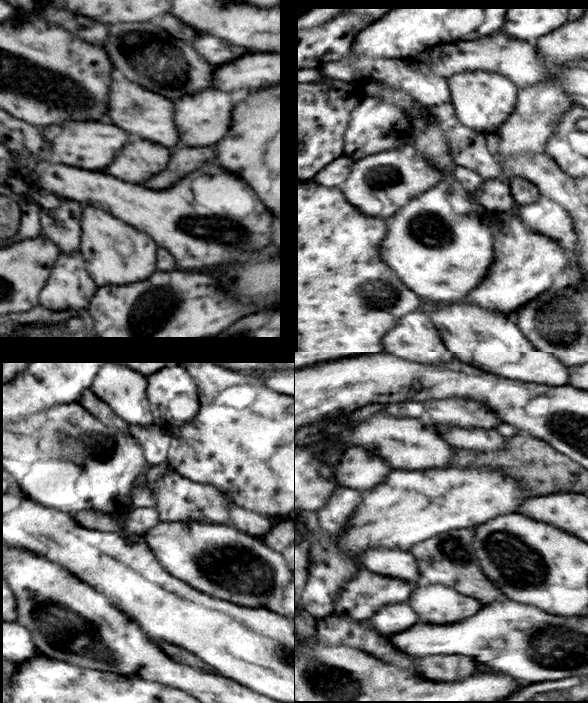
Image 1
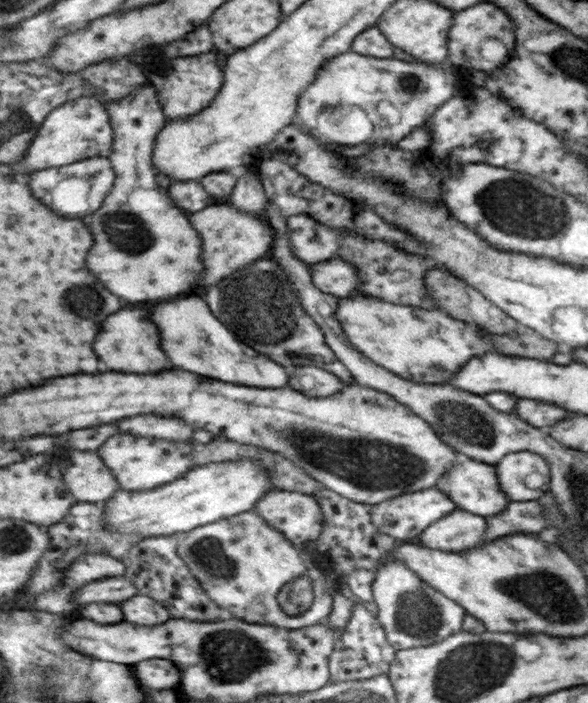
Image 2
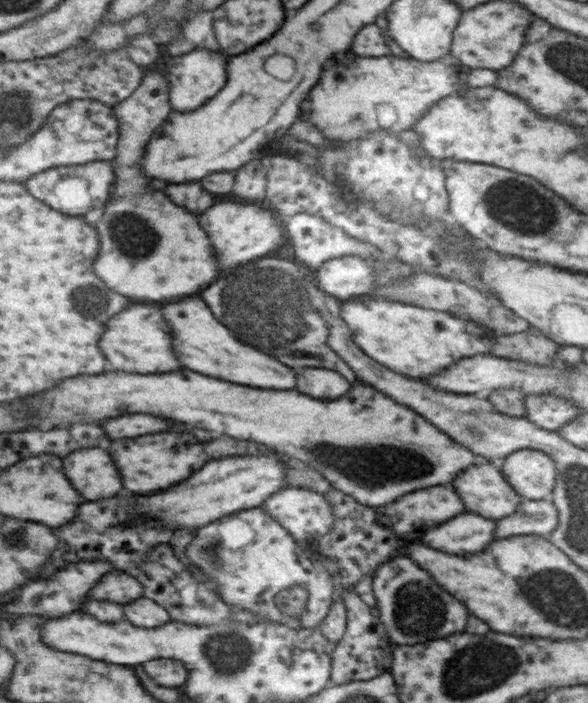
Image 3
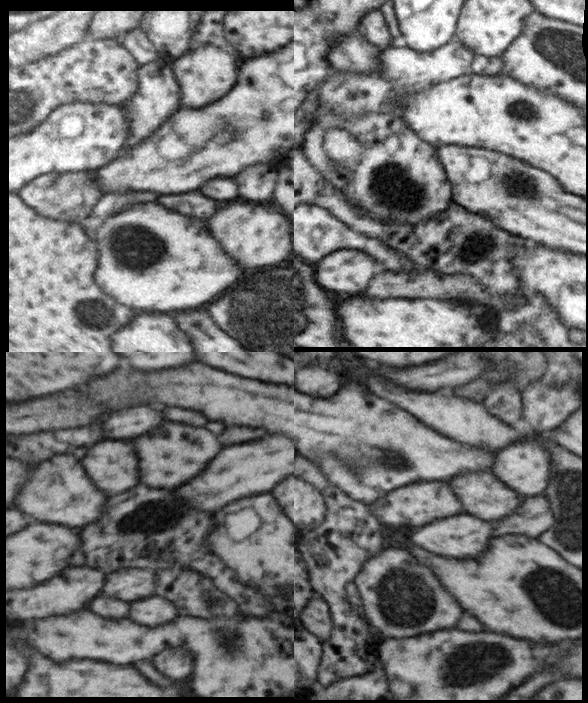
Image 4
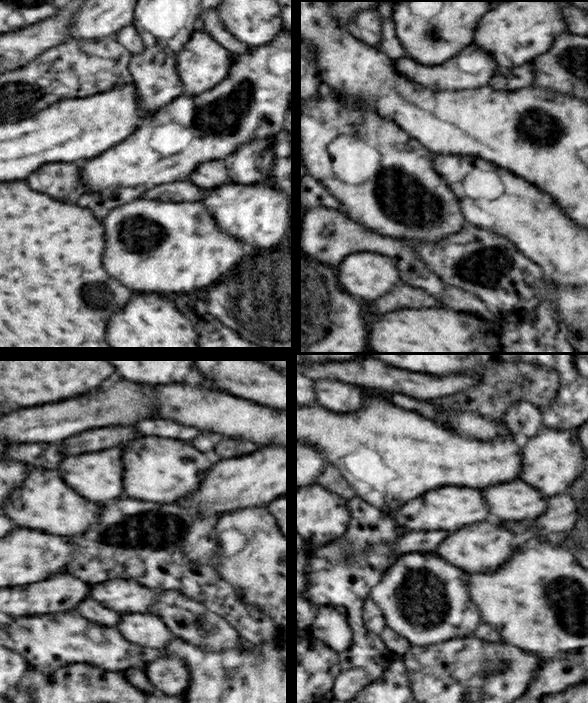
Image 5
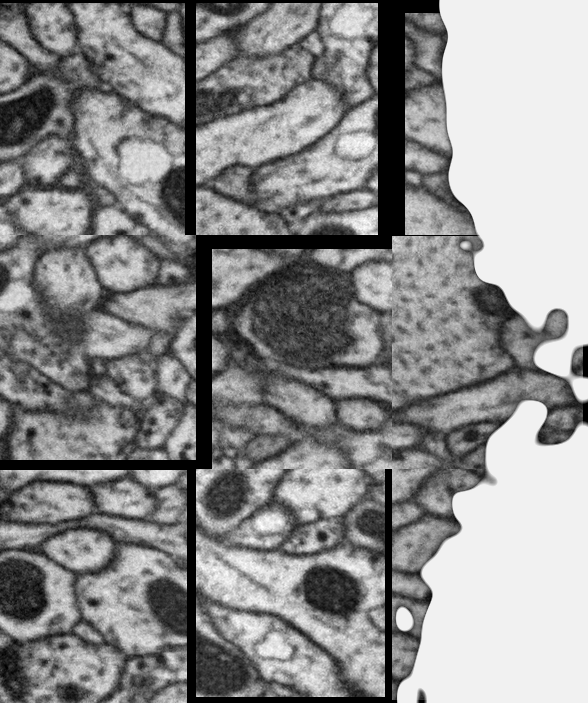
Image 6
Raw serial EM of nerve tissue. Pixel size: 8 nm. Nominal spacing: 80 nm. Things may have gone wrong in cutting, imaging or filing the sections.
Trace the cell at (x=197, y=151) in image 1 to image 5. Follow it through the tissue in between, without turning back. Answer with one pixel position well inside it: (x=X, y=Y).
(x=561, y=516)

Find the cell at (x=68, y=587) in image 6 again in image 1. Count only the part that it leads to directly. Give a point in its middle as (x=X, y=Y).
(x=112, y=252)

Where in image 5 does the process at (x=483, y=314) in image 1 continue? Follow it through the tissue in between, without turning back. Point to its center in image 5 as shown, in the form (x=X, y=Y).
(x=247, y=378)

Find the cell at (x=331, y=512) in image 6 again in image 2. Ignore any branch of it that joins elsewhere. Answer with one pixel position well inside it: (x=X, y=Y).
(x=474, y=26)

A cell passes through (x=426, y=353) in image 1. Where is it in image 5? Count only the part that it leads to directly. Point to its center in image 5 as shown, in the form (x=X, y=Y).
(x=150, y=334)

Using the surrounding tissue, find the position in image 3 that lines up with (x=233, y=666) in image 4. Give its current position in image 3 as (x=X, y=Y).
(x=233, y=678)

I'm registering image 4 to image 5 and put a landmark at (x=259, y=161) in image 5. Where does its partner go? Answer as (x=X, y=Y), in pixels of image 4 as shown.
(x=271, y=174)

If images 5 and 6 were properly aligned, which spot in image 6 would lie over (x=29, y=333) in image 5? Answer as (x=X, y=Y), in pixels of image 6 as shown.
(x=420, y=339)

